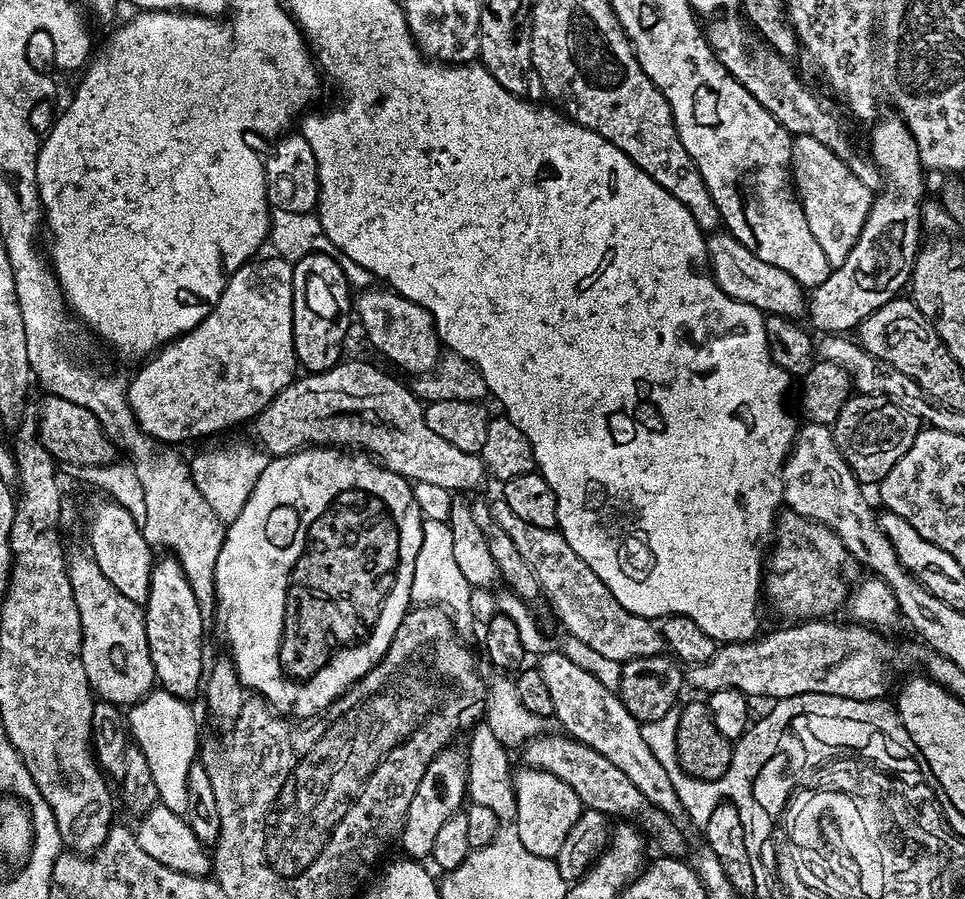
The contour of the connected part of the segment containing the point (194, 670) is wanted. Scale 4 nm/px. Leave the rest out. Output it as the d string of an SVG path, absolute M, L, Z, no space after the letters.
M164 554L153 563L150 574L150 594L142 605L144 610L144 625L146 626L146 642L150 646L150 662L154 662L156 684L161 689L176 695L178 699L191 701L195 692L199 693L202 681L206 676L206 660L204 664L204 624L206 617L200 613L198 598L194 598L194 590L190 590L190 582L182 574L179 564L171 555Z

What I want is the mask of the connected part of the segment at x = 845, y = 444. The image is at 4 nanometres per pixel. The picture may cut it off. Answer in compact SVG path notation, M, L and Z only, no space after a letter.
M849 395L846 406L831 425L832 437L850 470L861 485L879 485L894 470L894 462L914 446L914 438L922 430L922 422L914 414L902 410L894 402L881 396Z

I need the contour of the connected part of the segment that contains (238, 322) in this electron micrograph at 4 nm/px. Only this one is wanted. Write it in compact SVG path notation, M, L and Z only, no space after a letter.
M275 254L269 255L269 260L260 260L261 258L253 258L248 263L243 264L232 277L228 279L228 285L222 290L222 294L218 298L218 302L212 307L212 312L201 324L194 326L194 330L185 332L183 336L179 336L172 343L164 345L159 352L147 357L143 361L144 364L136 372L136 377L126 384L126 399L128 405L132 407L132 413L140 428L152 437L153 440L160 444L170 444L180 446L183 440L200 440L203 436L212 436L215 432L224 432L227 428L232 428L235 424L244 424L255 421L262 410L266 410L266 406L270 406L270 402L274 402L274 398L278 394L282 394L282 390L286 390L286 386L290 386L293 380L298 376L298 365L296 363L296 351L294 350L294 330L292 329L292 264L284 260L283 257Z

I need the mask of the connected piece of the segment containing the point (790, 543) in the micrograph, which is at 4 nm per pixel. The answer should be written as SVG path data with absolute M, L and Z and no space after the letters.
M784 510L779 513L774 525L774 541L776 549L769 551L766 556L767 575L762 580L762 592L772 603L772 608L780 616L785 616L788 622L807 622L817 618L831 617L831 612L836 612L840 607L845 607L850 596L850 583L844 577L844 571L850 565L850 557L846 546L826 526L822 526L813 520L807 520L798 515L797 512Z

